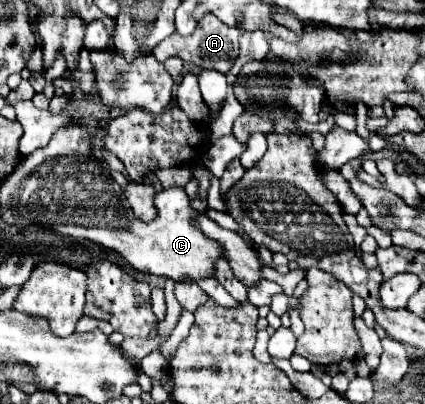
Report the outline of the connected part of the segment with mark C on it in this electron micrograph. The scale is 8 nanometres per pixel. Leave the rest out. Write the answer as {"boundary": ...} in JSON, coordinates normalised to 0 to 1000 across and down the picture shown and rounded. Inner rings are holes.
{"boundary":[[[424,463],[381,468],[367,483],[367,517],[372,537],[358,552],[315,547],[301,562],[198,562],[212,567],[212,582],[202,572],[202,587],[226,592],[226,601],[259,611],[264,621],[278,621],[315,666],[358,676],[358,681],[386,681],[409,696],[471,696],[508,681],[508,646],[532,641],[532,616],[522,601],[485,587],[461,547],[471,532],[456,512],[447,488]]]}

